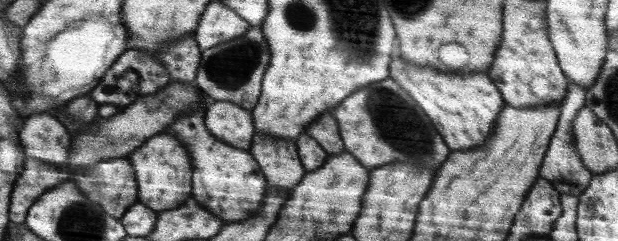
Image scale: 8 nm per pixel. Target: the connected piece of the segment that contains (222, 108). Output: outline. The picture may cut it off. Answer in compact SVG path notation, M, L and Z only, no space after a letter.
M212 101L206 112L207 130L229 146L249 151L257 133L251 111L231 101Z

